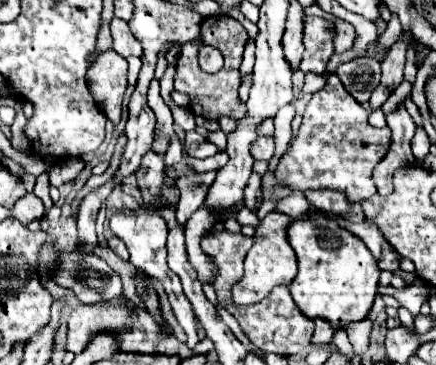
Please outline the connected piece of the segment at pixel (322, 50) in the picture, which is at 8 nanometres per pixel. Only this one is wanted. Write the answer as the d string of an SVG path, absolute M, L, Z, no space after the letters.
M306 16L304 21L305 55L301 61L303 73L325 73L325 67L333 55L333 33L327 31L329 21L317 16Z

